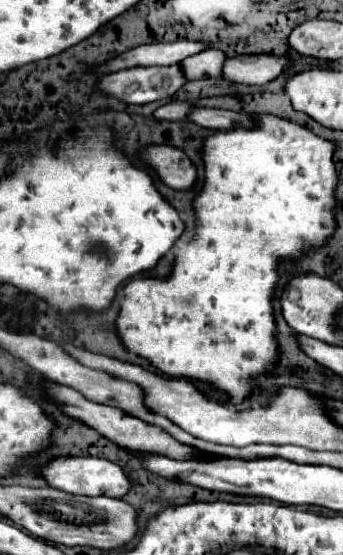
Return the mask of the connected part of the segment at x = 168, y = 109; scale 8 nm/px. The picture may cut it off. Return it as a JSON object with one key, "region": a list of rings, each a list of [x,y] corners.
{"region":[[[172,101],[172,103],[166,103],[166,105],[160,105],[154,113],[152,113],[152,117],[154,119],[158,119],[158,121],[180,121],[180,119],[184,119],[186,121],[186,115],[192,111],[192,103],[176,103],[176,101]]]}

